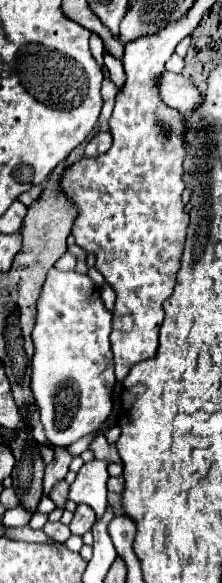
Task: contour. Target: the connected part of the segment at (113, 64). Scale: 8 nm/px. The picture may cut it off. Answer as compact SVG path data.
M104 53L104 63L106 63L108 71L110 71L110 79L114 81L114 85L116 85L118 89L124 87L124 67L122 67L122 61L118 61L118 59L114 59L112 55Z

